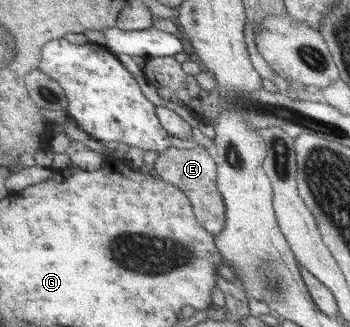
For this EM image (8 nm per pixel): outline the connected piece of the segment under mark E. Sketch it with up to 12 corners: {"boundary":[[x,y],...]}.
{"boundary":[[170,146],[158,177],[186,192],[212,235],[227,209],[213,151]]}

